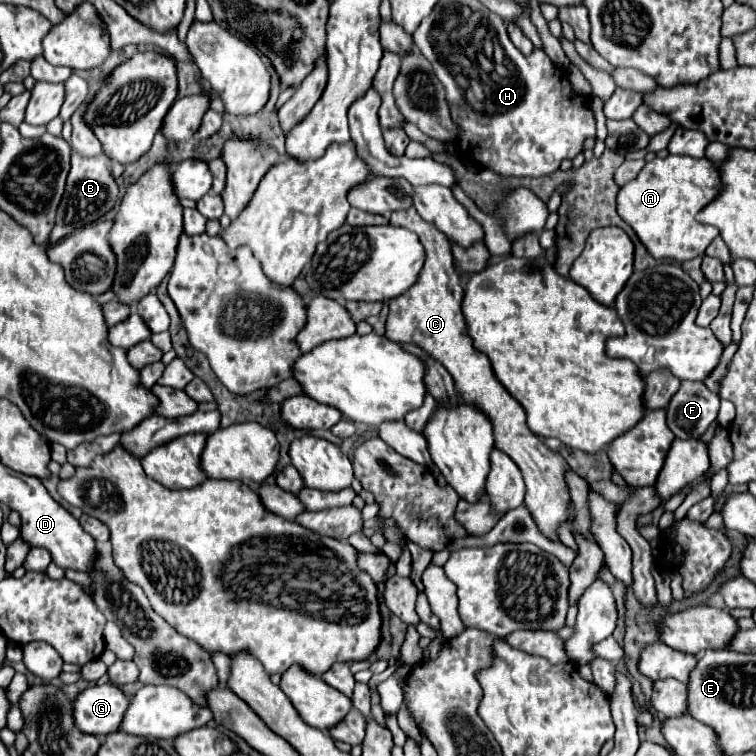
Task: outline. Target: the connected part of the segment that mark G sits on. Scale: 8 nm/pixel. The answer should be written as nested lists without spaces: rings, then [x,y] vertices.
[[[116,685],[88,687],[74,701],[74,725],[90,735],[108,735],[120,727],[126,707],[128,699]]]

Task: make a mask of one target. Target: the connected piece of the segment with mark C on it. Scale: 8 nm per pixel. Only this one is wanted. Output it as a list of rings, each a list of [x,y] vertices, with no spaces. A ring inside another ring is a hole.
[[[414,207],[406,211],[394,211],[390,215],[390,223],[406,227],[418,235],[420,243],[426,249],[426,261],[414,287],[388,301],[390,315],[386,321],[384,337],[404,345],[416,345],[448,369],[462,401],[478,407],[490,419],[496,449],[506,453],[520,467],[526,483],[524,503],[534,515],[538,529],[546,531],[550,539],[558,539],[556,527],[560,521],[566,521],[566,499],[570,499],[564,483],[564,471],[568,469],[568,463],[558,453],[550,451],[538,435],[530,433],[522,405],[518,405],[518,401],[510,393],[506,393],[506,387],[502,387],[502,383],[498,383],[490,367],[490,359],[482,351],[476,351],[470,335],[466,333],[466,319],[462,315],[464,289],[460,285],[460,275],[456,273],[452,263],[450,241],[432,223],[424,221],[418,211],[414,211]]]

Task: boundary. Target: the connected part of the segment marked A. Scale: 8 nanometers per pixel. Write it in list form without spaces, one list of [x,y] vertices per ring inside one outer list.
[[[668,155],[666,159],[654,159],[644,165],[644,169],[638,173],[636,179],[626,183],[618,193],[618,215],[636,231],[640,241],[646,245],[650,255],[654,259],[676,259],[676,261],[688,261],[698,255],[704,255],[706,247],[712,243],[712,239],[718,235],[718,229],[712,225],[704,225],[696,219],[696,215],[714,201],[724,189],[722,177],[720,177],[720,165],[710,161],[708,157],[690,157],[690,155]]]

